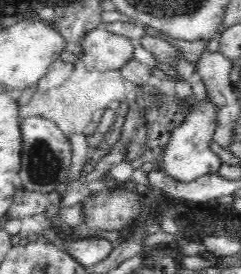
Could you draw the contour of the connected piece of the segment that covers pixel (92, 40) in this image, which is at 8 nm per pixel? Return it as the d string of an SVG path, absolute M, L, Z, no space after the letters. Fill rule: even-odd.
M104 26L93 29L83 39L84 53L80 56L88 69L121 69L134 57L134 40L112 33Z

